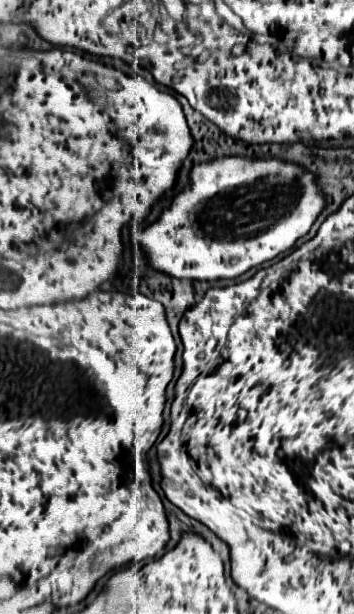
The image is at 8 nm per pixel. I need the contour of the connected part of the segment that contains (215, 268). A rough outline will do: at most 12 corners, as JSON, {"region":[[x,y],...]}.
{"region":[[226,156],[138,234],[150,264],[238,278],[290,250],[324,196],[280,160]]}

